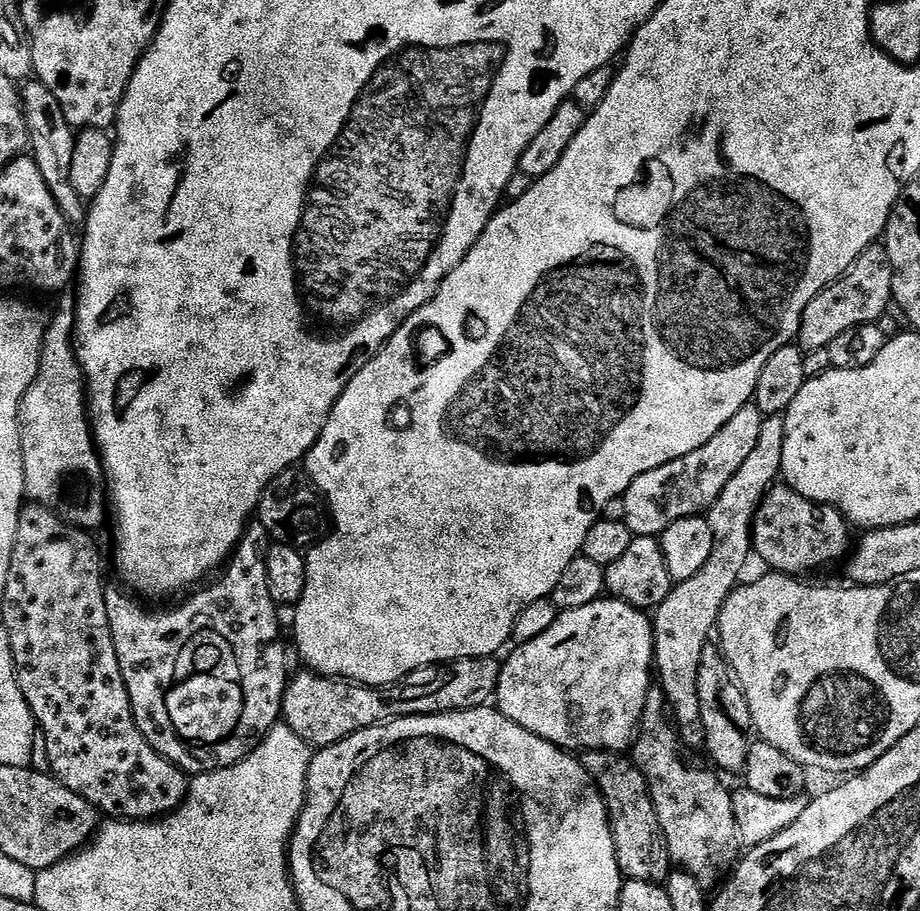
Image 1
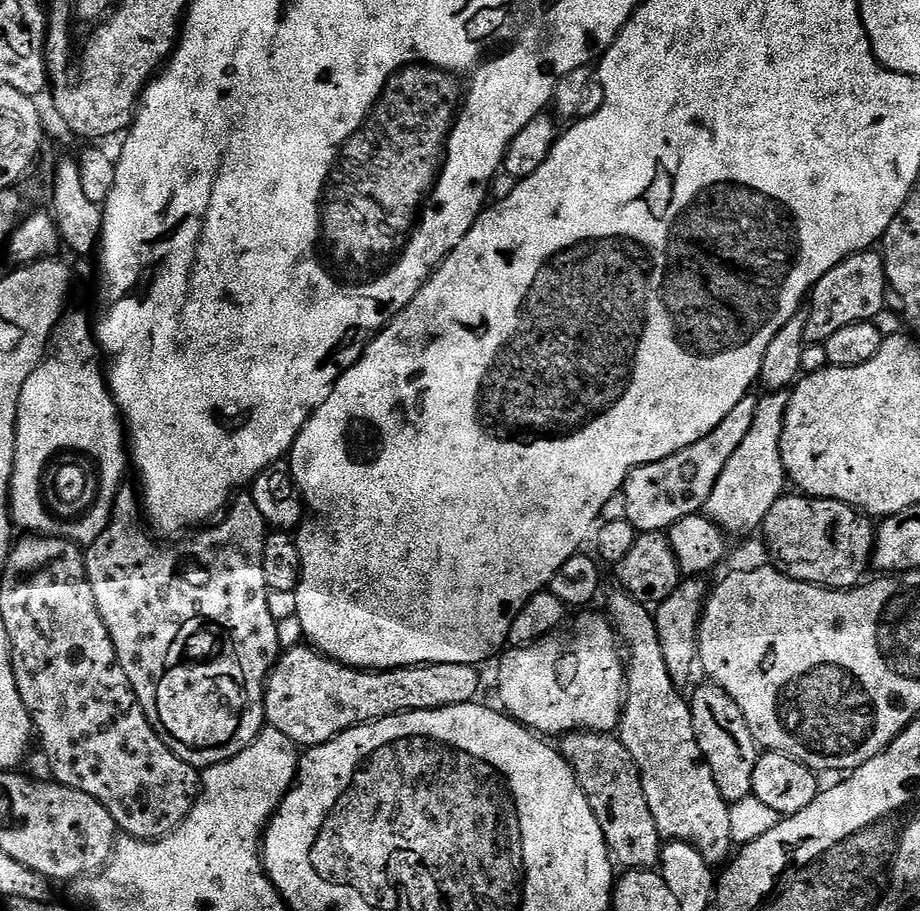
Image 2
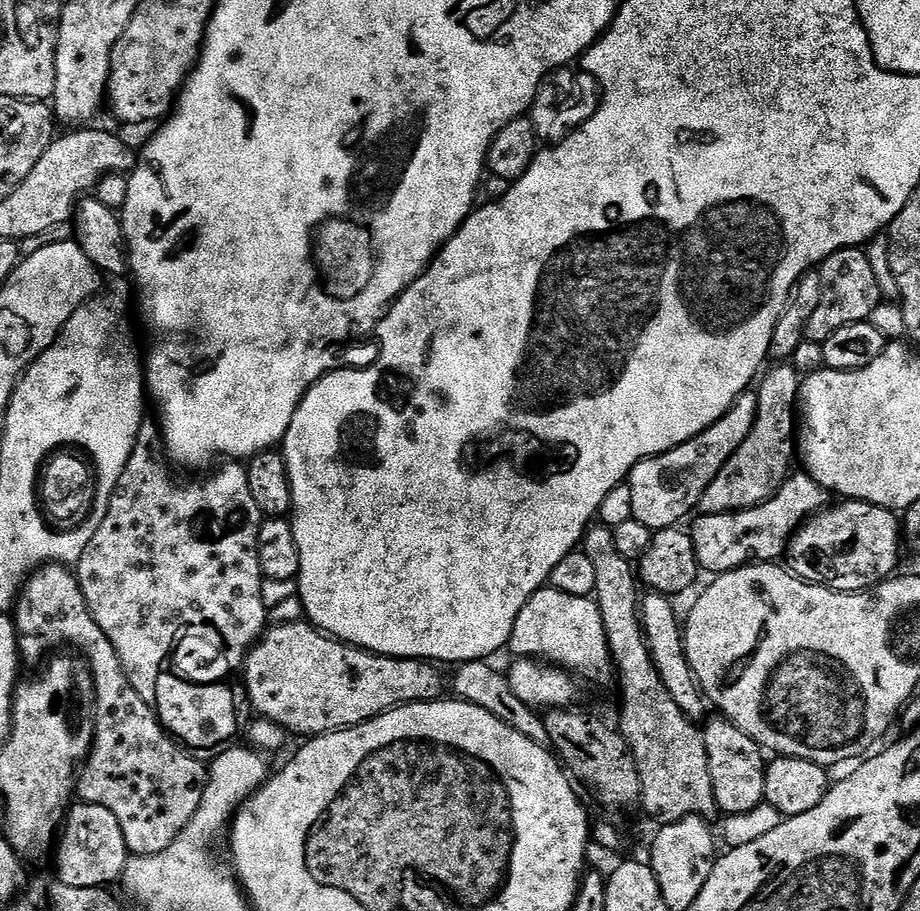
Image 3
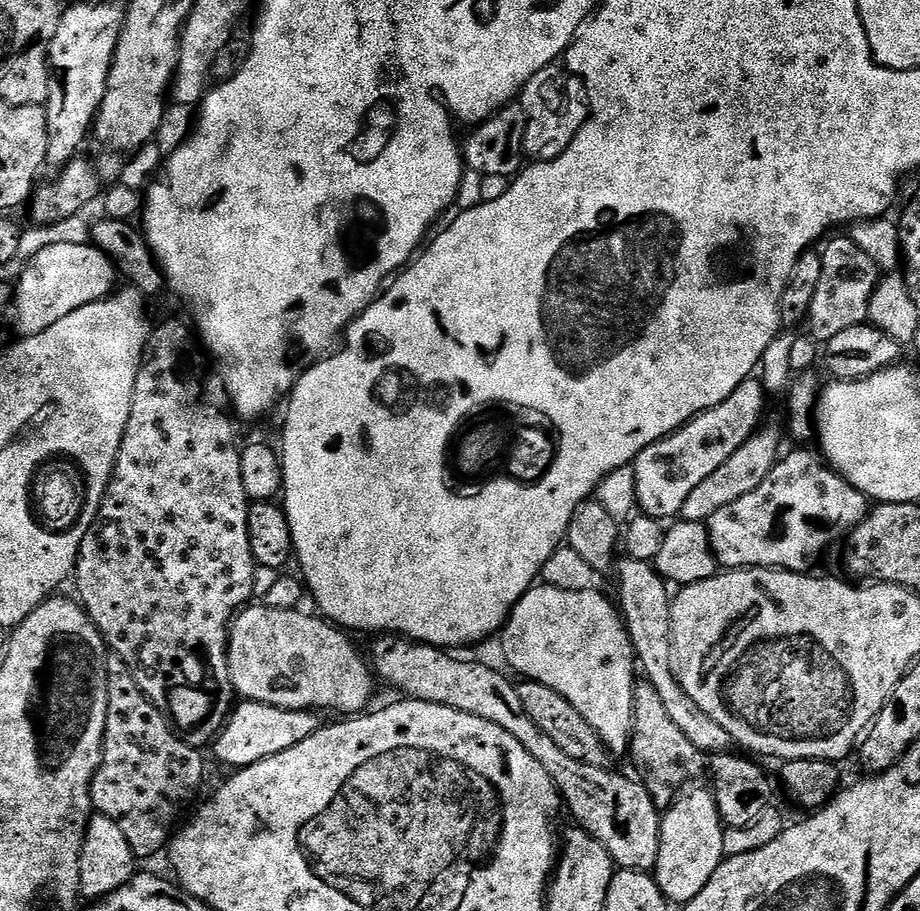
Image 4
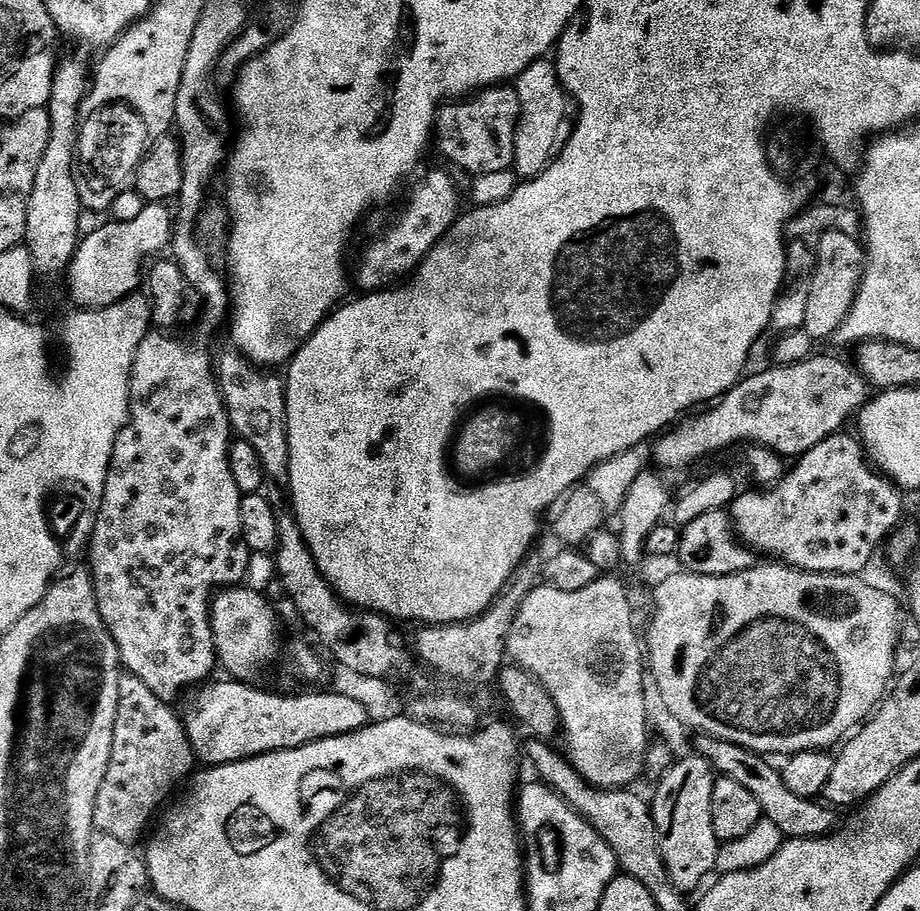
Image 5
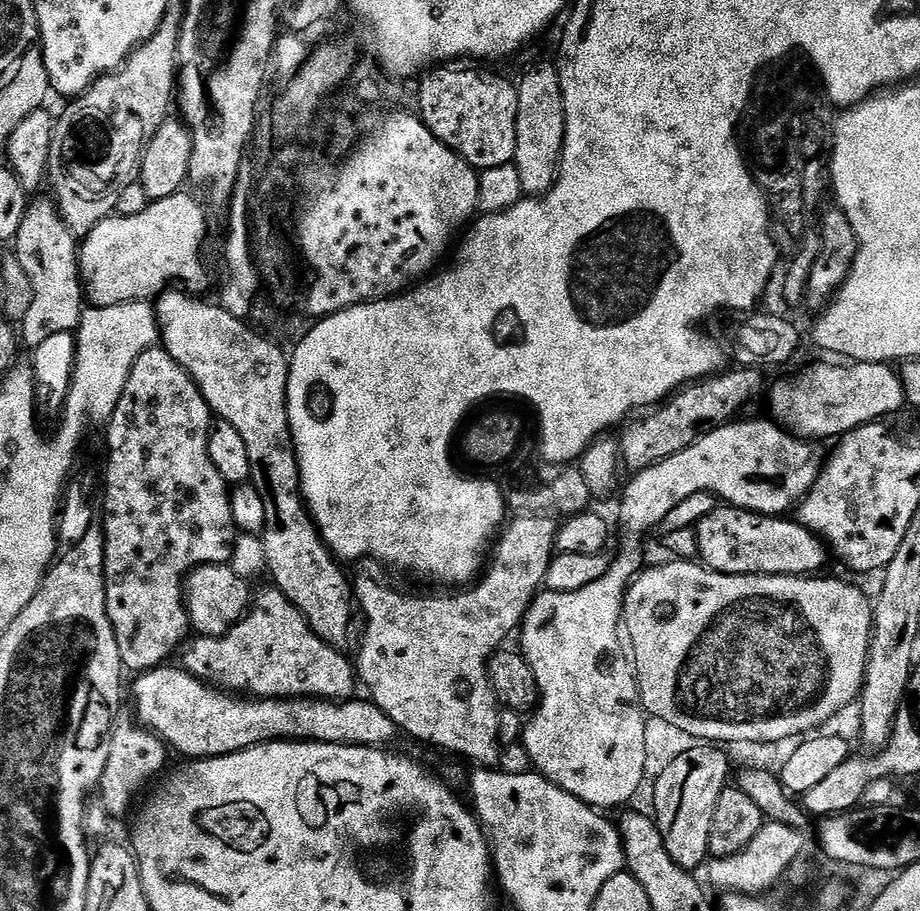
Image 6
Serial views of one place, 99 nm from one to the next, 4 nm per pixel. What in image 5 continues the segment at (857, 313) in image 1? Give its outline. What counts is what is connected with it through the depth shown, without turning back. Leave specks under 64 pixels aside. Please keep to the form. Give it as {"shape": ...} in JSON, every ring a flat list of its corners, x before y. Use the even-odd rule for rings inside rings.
{"shape":[[828,232,814,244,814,267,810,272,810,298,806,301,806,322,803,330,813,342,837,335,846,322,860,293,866,267,866,248,857,237]]}

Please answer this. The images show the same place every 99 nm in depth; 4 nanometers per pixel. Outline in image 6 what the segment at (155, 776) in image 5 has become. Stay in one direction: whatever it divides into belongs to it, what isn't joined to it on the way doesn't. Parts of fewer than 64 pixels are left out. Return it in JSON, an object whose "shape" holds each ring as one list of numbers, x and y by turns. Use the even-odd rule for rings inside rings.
{"shape":[[117,715,112,721,110,754,106,758,106,770,98,785,98,802,108,812,109,817,124,816,132,808,136,795,168,764,170,749,163,738,156,736,144,724,131,716]]}

